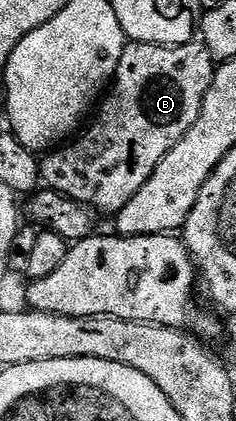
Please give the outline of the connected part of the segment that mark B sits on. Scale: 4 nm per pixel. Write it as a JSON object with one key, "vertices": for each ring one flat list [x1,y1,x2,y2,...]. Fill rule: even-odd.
{"vertices":[[201,42,177,46,127,43,114,71,113,81,104,99,97,105,98,117,89,121,90,129,86,133,83,131,77,138,55,147,41,157,41,183,47,189,58,192,76,203,89,206,98,214,116,214,124,210,124,206,132,202,140,186,148,182,156,166,160,166,162,159,174,149,176,142,180,142,180,138,188,134,192,122,196,122,200,106,204,102,204,94,208,94,208,86,215,71,216,61]]}

